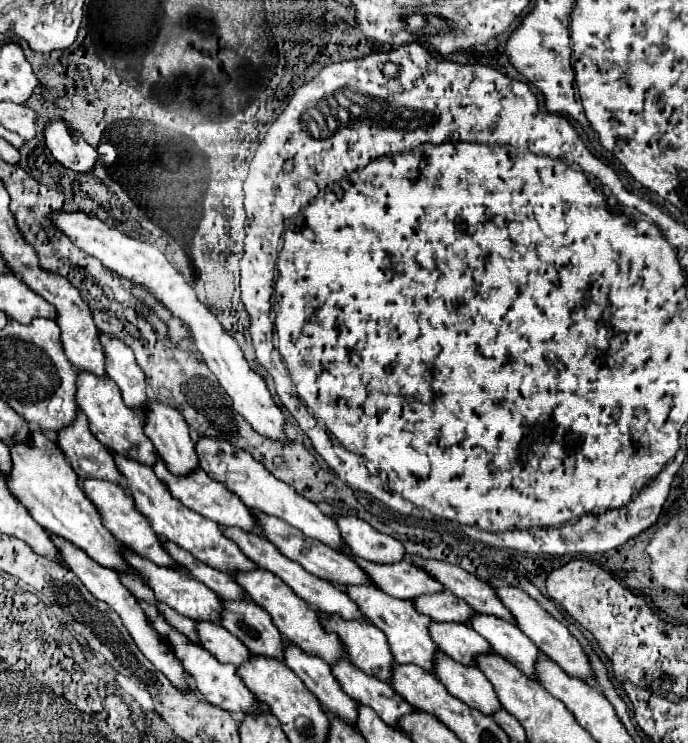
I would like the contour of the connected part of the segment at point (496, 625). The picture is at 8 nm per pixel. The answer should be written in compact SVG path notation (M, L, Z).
M474 613L470 617L470 627L480 633L498 655L534 679L534 661L540 657L538 647L526 635L522 635L516 625L494 615Z

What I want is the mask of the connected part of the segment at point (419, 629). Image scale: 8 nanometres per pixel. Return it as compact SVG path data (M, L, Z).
M346 585L344 593L360 607L362 615L370 623L374 623L378 629L382 629L386 633L394 661L414 663L414 665L428 669L432 673L432 661L434 661L436 645L434 645L434 641L430 641L430 633L428 633L430 617L420 615L414 609L414 603L402 601L402 599L396 599L396 597L386 597L386 593L370 587L370 585Z

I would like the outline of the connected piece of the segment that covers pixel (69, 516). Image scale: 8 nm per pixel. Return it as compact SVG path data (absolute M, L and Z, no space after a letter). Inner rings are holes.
M30 429L28 441L22 443L8 443L12 469L6 473L6 485L12 497L22 503L28 513L40 523L44 529L68 539L76 547L84 549L96 563L110 567L110 569L130 569L120 553L120 543L104 529L98 511L82 493L76 473L70 469L64 453L58 449L56 441L52 441L44 431Z

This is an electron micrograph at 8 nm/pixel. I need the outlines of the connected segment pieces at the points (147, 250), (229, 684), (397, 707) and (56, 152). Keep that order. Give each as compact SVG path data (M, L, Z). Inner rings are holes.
M78 211L78 213L52 213L50 219L54 221L54 225L58 225L58 229L62 229L62 233L68 235L68 239L78 249L82 249L84 253L100 259L102 265L106 269L110 269L112 273L116 273L118 277L128 279L134 285L146 287L172 313L172 317L182 321L182 325L190 331L192 343L200 351L204 363L216 375L216 379L220 381L224 391L232 397L234 409L258 433L262 433L262 435L266 435L270 439L282 439L282 441L288 439L284 435L284 431L282 431L284 415L282 415L280 407L274 403L270 391L266 389L264 379L250 369L250 365L244 359L244 353L238 347L238 343L234 341L234 337L230 337L226 333L226 329L222 327L222 323L216 319L216 315L202 301L198 301L198 297L196 297L194 289L190 287L190 283L184 279L182 273L178 273L174 269L174 265L164 257L162 251L158 251L156 247L152 247L152 245L148 245L144 241L132 239L132 237L108 227L100 219L90 217L90 215L82 213L82 211Z
M138 601L138 603L140 603L140 607L144 609L144 615L146 615L148 623L152 625L152 629L158 631L160 639L170 645L174 657L176 657L178 663L184 667L184 671L194 677L196 689L202 693L202 697L204 697L208 703L212 703L212 705L216 705L216 707L220 707L220 709L224 709L224 711L230 711L230 713L252 713L254 709L268 711L266 705L258 705L258 701L254 701L254 695L246 689L246 685L242 685L242 679L238 679L238 675L234 673L234 669L236 669L234 665L224 665L224 663L220 663L220 661L218 661L216 657L212 657L206 649L202 649L200 645L192 643L186 635L182 635L180 631L176 631L172 625L168 625L166 619L158 613L158 609L156 609L154 603L146 603L146 601Z
M340 659L332 665L332 675L336 677L346 695L350 695L362 705L372 707L378 717L390 727L396 727L396 721L402 715L414 711L414 707L406 705L406 701L402 701L402 697L398 697L398 693L394 693L394 689L390 689L386 681L354 669L354 665L350 665L350 661L346 659Z
M58 121L50 123L44 129L44 135L50 153L60 165L76 173L92 173L100 155L82 139L80 133L72 133L64 121Z

